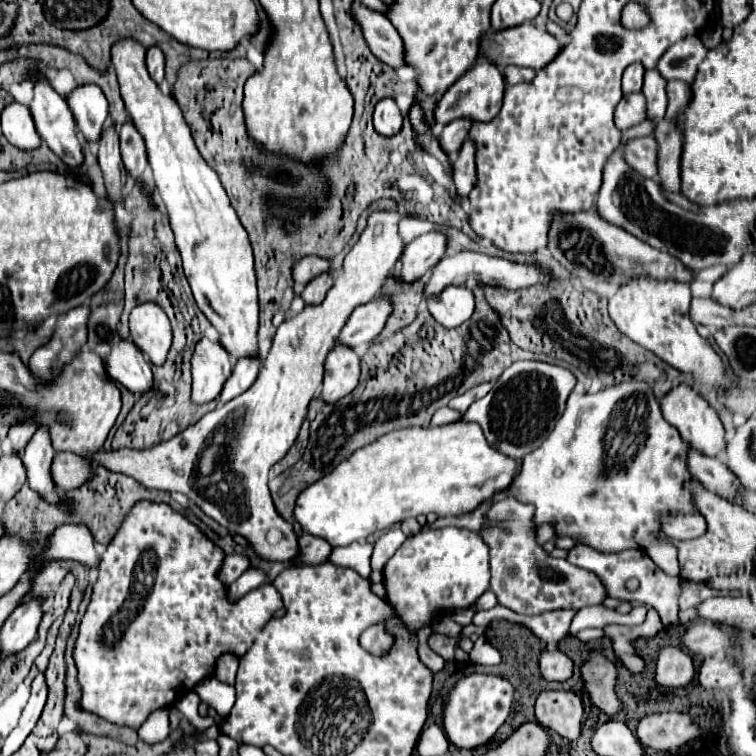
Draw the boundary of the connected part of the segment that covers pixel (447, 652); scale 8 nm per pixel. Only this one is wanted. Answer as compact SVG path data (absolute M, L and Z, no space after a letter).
M432 632L428 639L429 647L448 662L455 658L456 640L448 636Z

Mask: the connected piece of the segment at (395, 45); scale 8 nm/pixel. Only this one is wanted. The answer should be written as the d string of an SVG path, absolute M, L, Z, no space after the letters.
M359 1L353 3L353 15L363 29L363 35L367 39L373 55L377 55L383 63L387 63L391 67L407 65L403 39L401 39L399 31L393 27L393 23L389 23L389 19L385 19L385 15L373 13Z

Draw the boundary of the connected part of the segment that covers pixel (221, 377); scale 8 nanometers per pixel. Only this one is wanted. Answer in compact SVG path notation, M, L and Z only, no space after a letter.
M203 337L195 345L195 353L191 357L193 371L193 401L207 403L221 393L221 387L231 375L229 355L221 343Z

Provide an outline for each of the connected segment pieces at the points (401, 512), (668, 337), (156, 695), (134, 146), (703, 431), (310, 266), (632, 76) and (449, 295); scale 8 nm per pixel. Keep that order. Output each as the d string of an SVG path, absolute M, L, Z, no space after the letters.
M455 421L441 427L407 427L383 435L375 443L357 449L349 459L339 463L329 475L307 487L297 497L295 519L309 533L327 539L333 547L363 541L375 531L389 529L409 517L437 513L439 517L461 517L475 511L483 501L509 487L517 473L519 461L495 451L481 427L471 421Z
M629 279L625 287L621 287L609 299L609 317L617 325L617 329L639 343L641 347L653 351L659 359L669 363L681 373L693 373L701 383L719 391L725 391L733 385L725 371L725 363L715 353L711 343L703 339L693 321L689 319L691 307L691 291L687 283L657 283L653 279Z
M137 501L135 507L125 515L121 527L117 529L115 537L111 539L111 543L107 545L101 563L99 563L99 577L93 583L93 593L91 593L91 601L87 605L87 611L79 623L79 635L75 641L75 649L73 649L73 659L77 665L77 681L81 687L81 707L89 713L95 713L97 717L115 723L115 725L125 725L125 727L135 727L139 729L141 723L157 709L167 709L171 707L179 697L183 697L185 693L189 693L197 683L201 683L205 677L209 677L215 671L217 659L225 653L243 657L249 647L253 645L255 637L259 635L259 631L265 627L265 623L275 615L275 611L279 607L283 607L281 595L273 585L263 585L253 589L251 593L243 595L239 601L229 601L227 597L227 587L223 585L223 581L219 579L219 571L225 559L225 551L213 543L205 533L201 533L201 529L197 525L193 525L189 519L185 519L181 513L173 511L167 503L153 503L153 501Z
M125 123L119 129L119 141L121 141L121 159L125 163L129 179L137 181L141 179L147 159L145 159L145 143L139 135L139 131L133 127L133 123Z
M679 385L673 391L669 391L669 395L665 395L661 399L661 409L663 409L663 417L679 431L681 439L691 449L695 449L707 457L721 457L721 453L725 451L725 445L727 445L723 423L719 421L717 413L707 405L707 401L703 397L699 397L691 387Z
M305 257L301 259L301 263L297 263L297 267L293 269L293 279L295 279L295 287L303 289L311 279L315 279L321 273L329 273L331 271L331 263L323 257Z
M633 63L625 69L623 73L623 95L629 95L629 93L639 93L641 87L643 87L643 67L641 63Z
M447 287L441 295L427 301L427 307L443 327L459 327L475 313L475 295L469 287Z

